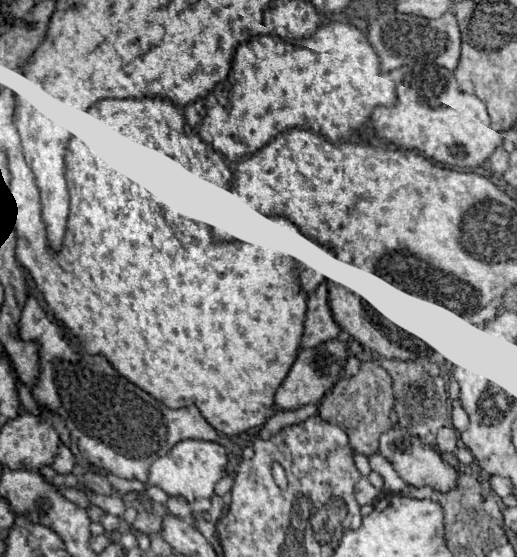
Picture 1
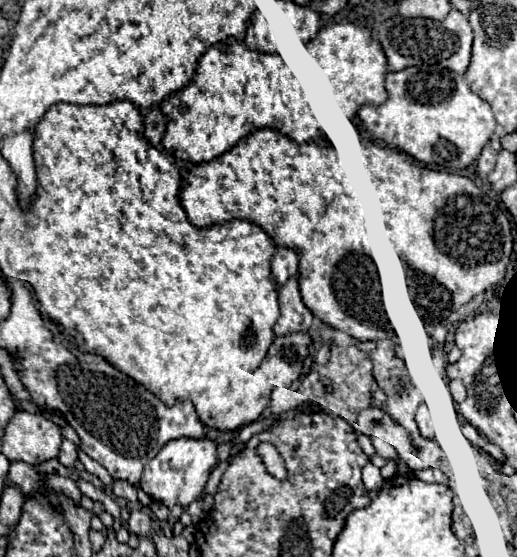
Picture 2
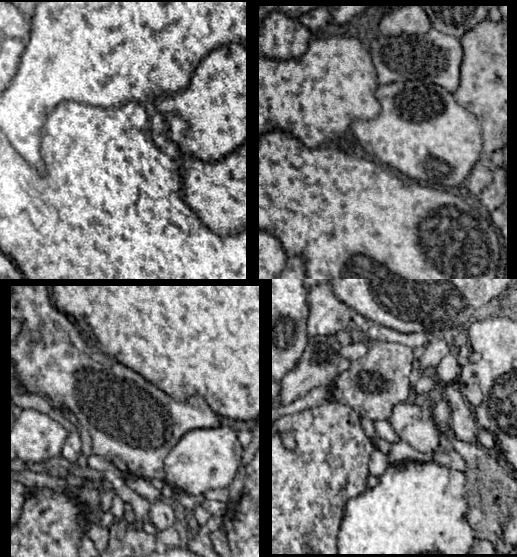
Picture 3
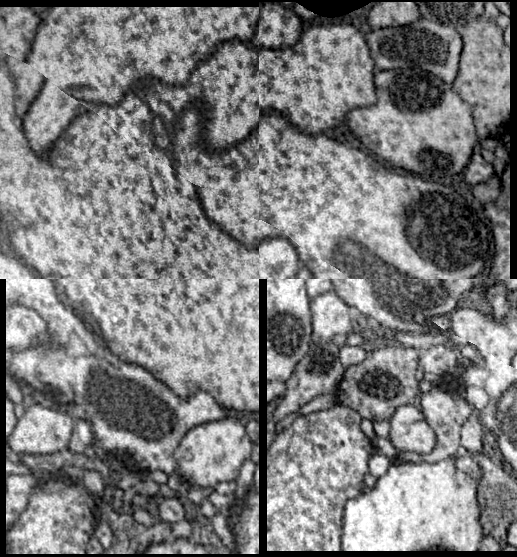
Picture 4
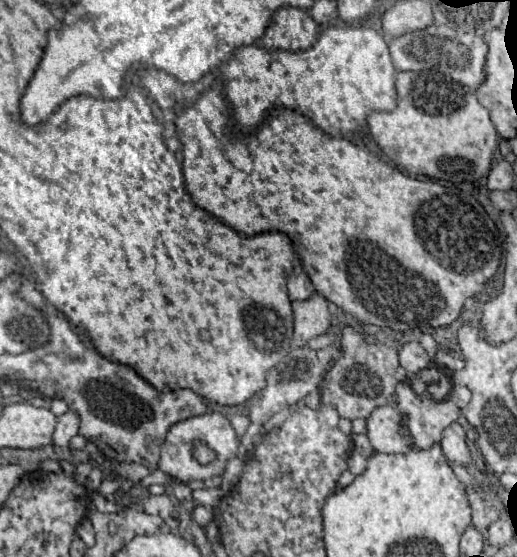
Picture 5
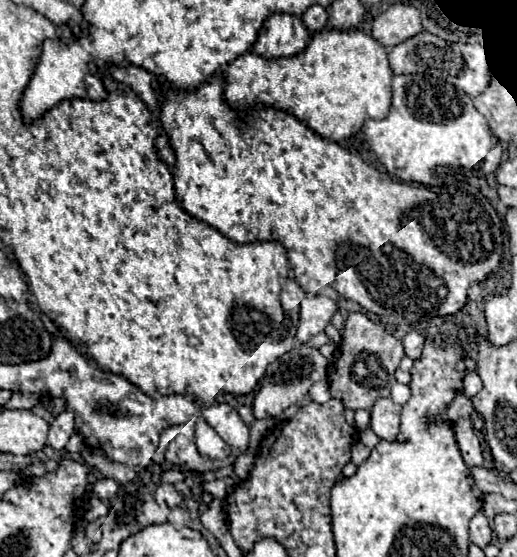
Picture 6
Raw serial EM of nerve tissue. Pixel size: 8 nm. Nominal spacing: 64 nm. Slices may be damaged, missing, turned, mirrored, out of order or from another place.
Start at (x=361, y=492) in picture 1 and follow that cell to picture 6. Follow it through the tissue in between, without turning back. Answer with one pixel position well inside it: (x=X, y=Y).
(x=360, y=454)

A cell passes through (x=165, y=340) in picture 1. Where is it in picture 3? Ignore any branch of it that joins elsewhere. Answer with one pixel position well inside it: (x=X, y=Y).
(x=111, y=249)

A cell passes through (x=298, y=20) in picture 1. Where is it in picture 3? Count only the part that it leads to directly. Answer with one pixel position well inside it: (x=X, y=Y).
(x=280, y=37)

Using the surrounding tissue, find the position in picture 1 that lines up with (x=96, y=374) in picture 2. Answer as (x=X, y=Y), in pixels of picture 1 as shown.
(x=98, y=376)

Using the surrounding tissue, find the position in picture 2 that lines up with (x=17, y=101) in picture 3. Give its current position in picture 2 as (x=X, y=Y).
(x=5, y=100)

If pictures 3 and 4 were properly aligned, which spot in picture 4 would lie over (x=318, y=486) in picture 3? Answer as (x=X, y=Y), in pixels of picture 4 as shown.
(x=323, y=490)

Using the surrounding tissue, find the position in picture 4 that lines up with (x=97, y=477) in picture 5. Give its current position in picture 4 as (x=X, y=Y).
(x=114, y=480)

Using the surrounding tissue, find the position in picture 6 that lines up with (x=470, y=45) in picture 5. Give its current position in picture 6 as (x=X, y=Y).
(x=463, y=52)

